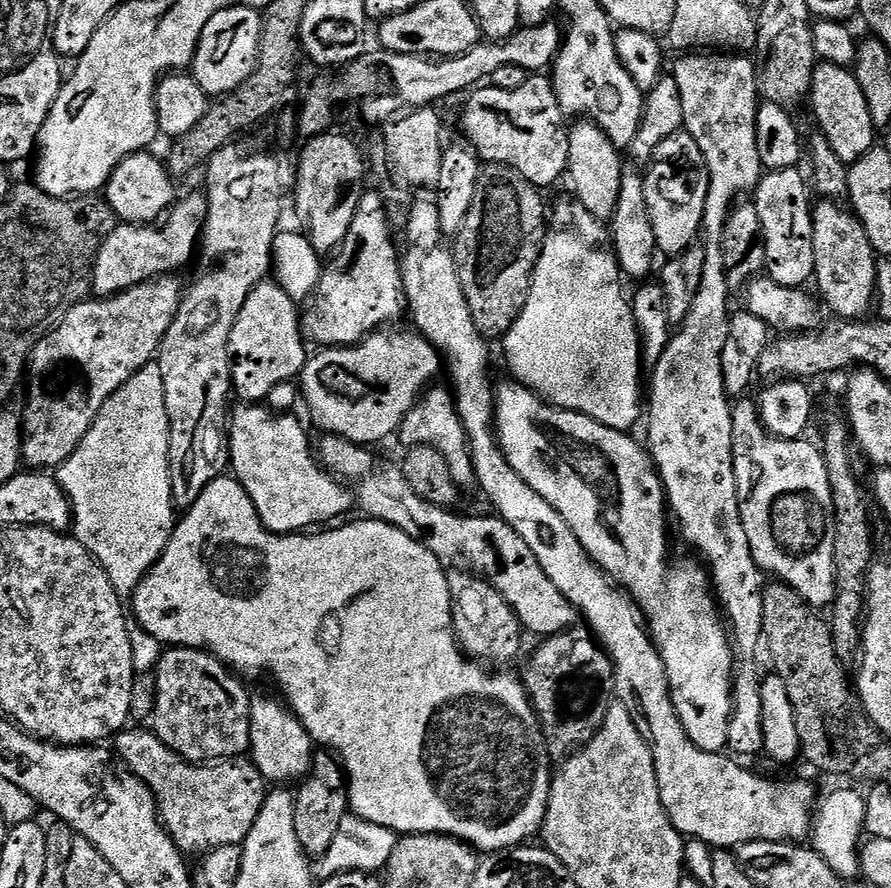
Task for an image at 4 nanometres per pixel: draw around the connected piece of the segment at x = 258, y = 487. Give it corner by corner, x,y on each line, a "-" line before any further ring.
252,402
240,407
244,408
238,409
237,412
235,409
230,416
230,472
246,490
246,494
250,494
261,522
271,532
300,534
305,530
339,521
344,518
339,516
346,515
354,508
353,489
325,470
314,451
313,441
312,444
308,441
308,436
304,433
303,426
295,420
295,415
274,414
271,408
257,406

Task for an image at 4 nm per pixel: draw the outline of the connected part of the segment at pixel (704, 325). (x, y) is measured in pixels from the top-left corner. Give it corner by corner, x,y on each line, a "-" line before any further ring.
684,54
679,57
680,61
677,62
676,69
671,69
671,72
670,72
671,76
673,76
675,78
675,80
678,82
678,88
680,90
680,93
682,94
682,112
684,114
684,128
689,132
689,134
692,135
692,137
694,138
694,142
698,142
698,150
702,150
702,158
706,158
706,166
708,167
708,173
710,174
710,194
706,198
706,210
704,211
704,223
706,225
706,236
707,236
707,232
708,232
708,244
706,243
706,251
704,253
704,257
706,258
706,266
702,270
702,286
700,287
700,290
698,292
698,298
696,298
694,300
694,306
692,307
691,311
689,311
683,317
684,325
682,325
681,328
679,325
678,331
675,333
675,335
673,335
671,342
668,343
668,345
666,346
666,354
662,354
662,358
660,359
658,366
656,367
656,369
654,369
654,373
651,375
651,376
653,376
653,378
652,378
652,405
650,405
649,408
647,405
647,408
646,408
646,424
647,424
647,420
648,420
648,440
646,439
646,444
652,453
653,460
655,460
655,462
656,462
656,467
660,471
660,478
664,482
666,500
667,500
667,503
670,505
671,511
674,513
674,516
675,516
674,511
676,511
676,516
678,519
680,519
680,524
682,527
684,527
685,534
688,535
689,538
692,539
693,542
696,543
697,546
700,547
702,551
704,551
705,558
708,559
710,563
712,563
712,568
710,567
710,572
711,572
711,575
714,577
715,587
718,589
718,600
719,600
719,603
722,605
723,615
726,617
727,623
730,625
731,635
734,637
735,651
737,653
739,653
739,655
741,652
741,654
744,656
752,656
755,654
756,651
759,650
759,648
761,651
762,641
764,640
764,590
766,587
766,576
765,576
765,573
761,572
760,568
754,562
754,554
750,550
750,542
746,538
746,530
742,526
742,514
740,513
741,499
740,499
740,495
738,494
738,482
736,481
736,475
734,474
734,458
732,457
732,447
734,446
734,422
732,421
732,410
733,410
734,404
731,399
728,401
728,396
730,396
730,389
726,386
726,382
724,381
724,367
722,366
722,354
724,353
724,347
726,346
726,340
728,338
728,326
730,323
730,311
728,312
728,276
730,277
730,264
729,264
729,261
726,259
726,245
722,239
722,237
724,235
724,225
727,224
728,217
732,215
732,209
733,209
734,205
737,203
736,195
738,195
739,192
749,192
749,194
755,193
757,191
757,189
759,188
761,181
764,179
764,177
766,175
766,169
764,166
762,154
760,153
760,150
759,150
759,132
756,129
756,119
758,118
760,106
762,103
762,76
761,76
761,73
758,71
758,64
757,64
757,68
756,68
755,62
752,60
747,60
747,58
744,56
747,56
747,55
744,55
744,54

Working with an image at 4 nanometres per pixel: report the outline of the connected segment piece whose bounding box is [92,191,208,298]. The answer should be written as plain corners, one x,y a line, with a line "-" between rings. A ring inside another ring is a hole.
200,191
190,193
185,200
184,197
177,199
170,215
159,226
117,223
110,235
104,237
104,244
96,255
96,264
92,268
92,292
100,298
117,296
139,284
176,274
179,268
191,262
195,252
197,255
207,221
208,197

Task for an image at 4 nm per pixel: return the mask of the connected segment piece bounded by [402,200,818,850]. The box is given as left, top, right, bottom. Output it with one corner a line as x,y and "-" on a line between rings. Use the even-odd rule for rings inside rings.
424,200
412,208
412,217
408,220
408,249
402,252
402,271
404,274
404,295
407,309
412,312
412,320
415,331
424,336
435,346
440,353
446,372
452,375
451,387
454,389
456,398
456,409
462,418
462,422
468,431
468,445
471,448
472,465
476,470
476,481
479,491
488,495
488,500
493,504
495,515
505,520
522,538
526,546
534,550
542,570
546,570
546,576
558,590
562,590
565,598
575,606
577,613
584,616
587,627
594,633
595,639
599,641
605,652
607,652
612,665
616,671
616,690
619,699
630,710
634,718
634,726
644,735
652,749
656,777
660,787
662,806
670,818
672,825
685,837
693,841
701,840
712,850
739,850
746,842
804,842
814,832
814,809
818,804
816,788
807,784
804,780
788,780
783,784
780,780
767,780
748,768
743,768
731,755
718,752
707,752
694,742
686,734
682,722
676,713
676,707
672,701
672,690
668,685
668,675
664,669
664,663
660,652
653,644
651,635
642,623
642,613
635,600
627,592
621,590
610,579
603,568
598,567
588,556
588,551
578,542
574,530
534,490
521,478
514,466
504,456
500,449
497,437
494,435
494,421
496,419
496,394
492,376
488,373
488,367
492,364
492,352
488,349
489,341
480,333
478,326
474,326
474,314
470,314
470,302
466,302
466,290
462,290
462,278
458,274
456,258
451,247
444,245
445,229
440,222
440,210
435,203

